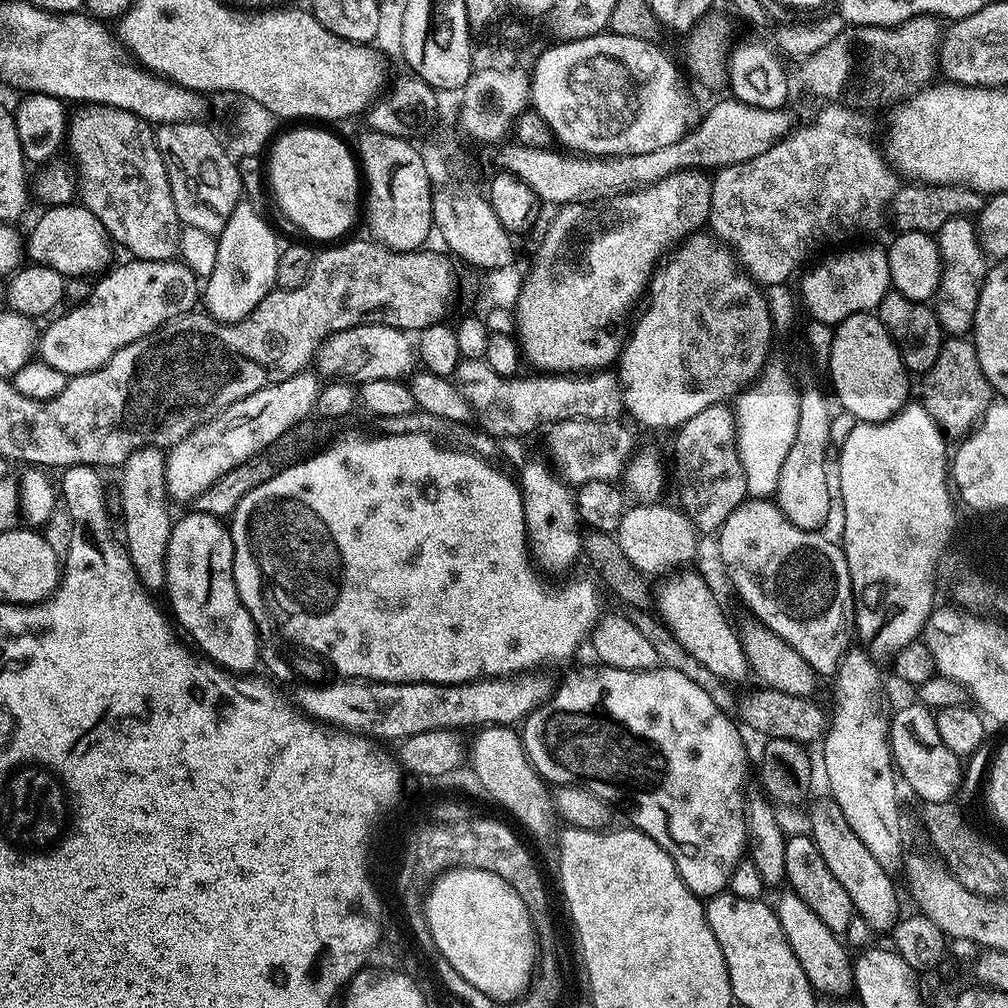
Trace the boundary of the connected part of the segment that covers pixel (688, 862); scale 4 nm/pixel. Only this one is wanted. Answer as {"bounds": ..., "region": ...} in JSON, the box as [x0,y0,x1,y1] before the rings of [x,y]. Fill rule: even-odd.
{"bounds":[522,666,748,898],"region":[[[595,666],[596,668],[580,668],[572,672],[556,688],[556,693],[549,695],[543,704],[538,705],[534,711],[528,713],[522,721],[522,739],[524,741],[524,752],[528,761],[536,767],[538,775],[543,776],[549,785],[577,784],[579,788],[590,790],[598,798],[608,801],[609,805],[617,806],[632,816],[640,816],[638,827],[645,832],[676,864],[678,874],[682,882],[691,892],[701,898],[711,898],[729,887],[732,871],[740,863],[746,852],[746,841],[748,831],[744,825],[743,815],[728,816],[741,807],[742,789],[744,784],[744,740],[740,737],[738,729],[732,725],[729,713],[725,709],[714,706],[714,698],[702,690],[702,686],[690,682],[686,674],[678,674],[678,670],[657,666],[649,672],[631,672],[630,670],[618,670],[607,666]]]}

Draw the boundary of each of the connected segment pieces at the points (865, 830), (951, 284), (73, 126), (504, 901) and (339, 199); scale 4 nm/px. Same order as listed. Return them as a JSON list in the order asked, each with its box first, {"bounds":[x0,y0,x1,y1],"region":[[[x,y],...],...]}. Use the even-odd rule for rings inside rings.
[{"bounds":[822,646,900,866],"region":[[[856,646],[849,647],[831,681],[833,684],[830,723],[822,741],[824,772],[828,775],[831,799],[836,800],[838,806],[842,806],[842,814],[846,814],[850,830],[854,830],[854,834],[858,834],[858,838],[866,842],[866,850],[870,850],[874,858],[888,866],[900,852],[900,804],[896,801],[898,773],[892,763],[892,747],[888,744],[890,716],[887,711],[884,713],[884,684],[880,681],[880,672],[876,669],[875,662],[871,660],[873,657],[865,652]]]},{"bounds":[934,216,990,337],"region":[[[951,216],[946,226],[935,233],[942,258],[942,278],[934,297],[934,307],[938,322],[949,337],[967,337],[973,331],[978,298],[990,271],[990,260],[984,251],[977,225],[970,221],[968,216]]]},{"bounds":[66,104,180,261],"region":[[[89,104],[87,106],[80,106],[77,112],[71,113],[68,121],[68,131],[66,133],[66,144],[72,152],[76,155],[76,164],[80,167],[78,171],[79,179],[82,181],[82,203],[85,208],[91,210],[94,218],[98,218],[98,222],[102,222],[102,226],[107,230],[109,237],[113,241],[116,240],[129,253],[129,257],[138,260],[173,260],[175,261],[180,255],[180,215],[176,209],[176,199],[170,188],[170,178],[167,176],[166,166],[163,162],[163,152],[156,144],[156,133],[153,125],[149,121],[143,120],[141,116],[136,116],[133,112],[127,112],[121,108],[111,108],[105,104]]]},{"bounds":[422,867,538,1002],"region":[[[451,867],[441,871],[435,878],[437,880],[433,882],[432,889],[429,892],[427,889],[426,895],[422,900],[422,920],[428,923],[426,924],[426,931],[432,936],[435,951],[439,955],[444,956],[447,962],[450,962],[450,966],[454,966],[454,970],[458,970],[458,974],[462,974],[462,978],[466,978],[466,982],[470,982],[470,986],[478,986],[478,990],[482,990],[482,994],[486,994],[490,998],[501,1002],[507,1002],[507,1000],[515,1002],[519,1000],[521,996],[529,991],[530,986],[528,986],[528,983],[532,980],[532,971],[538,968],[538,939],[533,931],[531,915],[527,912],[522,898],[502,878],[486,869]]]},{"bounds":[266,127,362,242],"region":[[[308,127],[312,128],[281,131],[271,141],[272,153],[268,160],[266,156],[266,180],[272,183],[276,204],[284,211],[285,218],[301,228],[309,241],[336,242],[347,237],[356,224],[356,211],[362,208],[362,176],[349,145],[348,149],[334,133],[323,132],[320,129],[323,127]]]}]

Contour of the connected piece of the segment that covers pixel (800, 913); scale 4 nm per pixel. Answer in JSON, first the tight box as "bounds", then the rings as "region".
{"bounds":[774,890,854,996],"region":[[[784,890],[784,893],[774,900],[774,911],[782,926],[782,934],[786,934],[790,942],[790,950],[794,950],[794,958],[798,958],[798,966],[802,966],[813,989],[820,994],[838,996],[851,993],[854,988],[852,983],[854,960],[851,955],[848,957],[849,949],[845,941],[837,933],[831,932],[818,919],[818,914],[814,914],[814,910],[810,910],[810,906],[806,906],[806,902],[802,902],[802,898],[798,898],[798,894],[794,894],[791,890]]]}

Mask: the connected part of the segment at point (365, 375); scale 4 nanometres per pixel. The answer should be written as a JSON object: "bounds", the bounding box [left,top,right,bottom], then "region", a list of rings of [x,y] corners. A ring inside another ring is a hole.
{"bounds":[318,324,418,385],"region":[[[359,324],[350,330],[333,333],[320,345],[318,364],[319,360],[319,371],[325,377],[347,378],[361,385],[372,380],[404,380],[413,375],[418,364],[413,337],[402,328],[385,324]]]}

